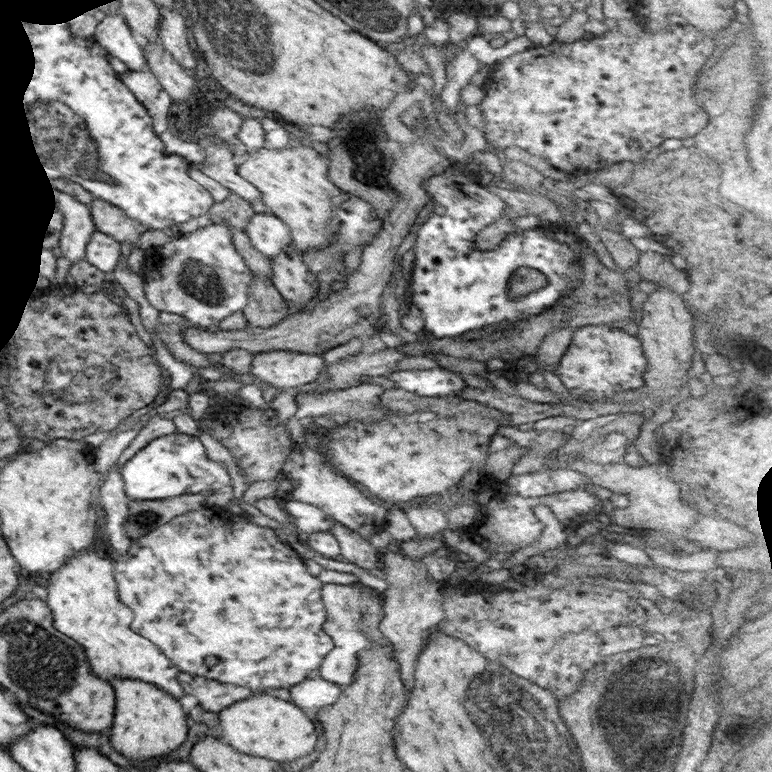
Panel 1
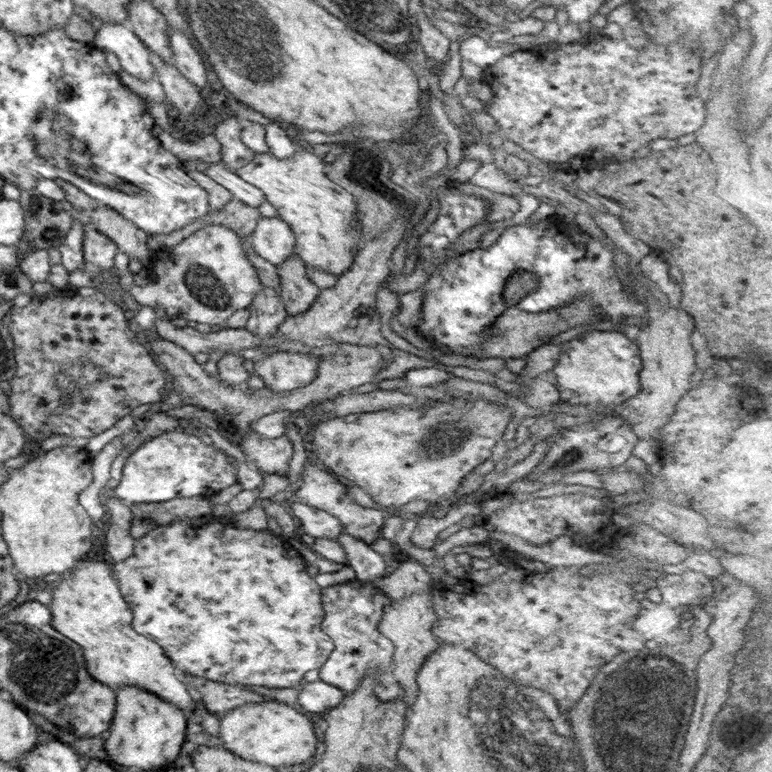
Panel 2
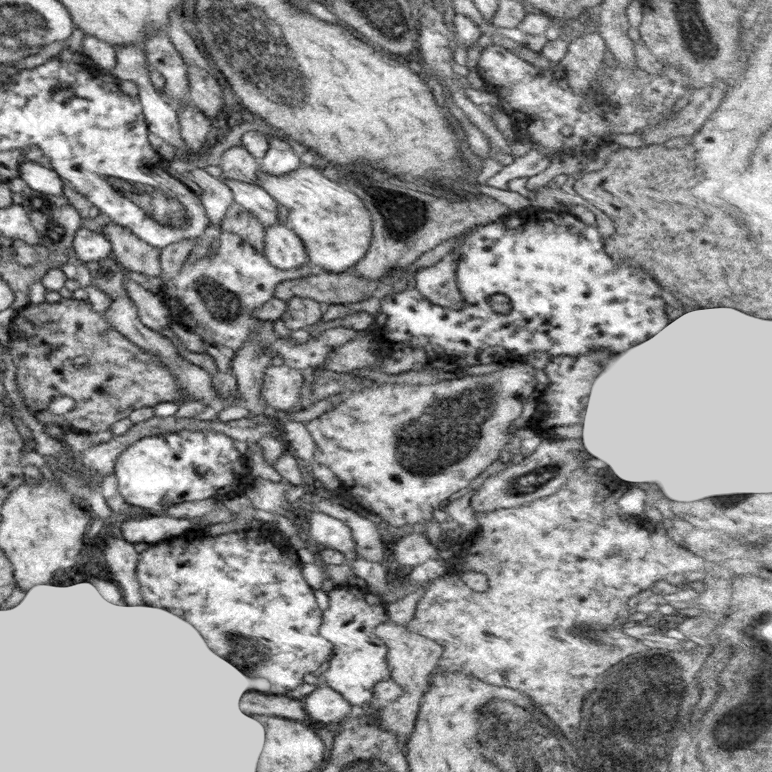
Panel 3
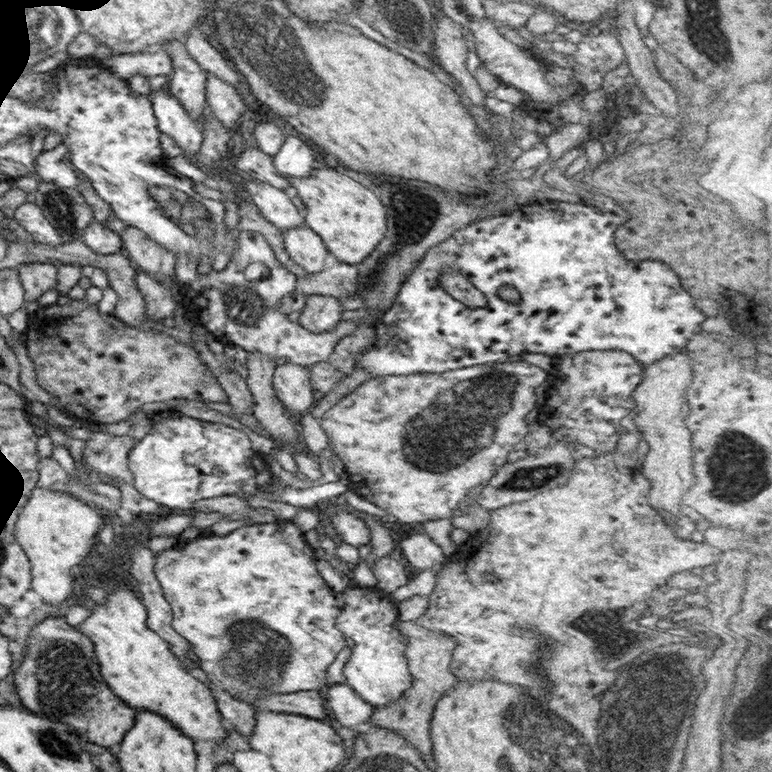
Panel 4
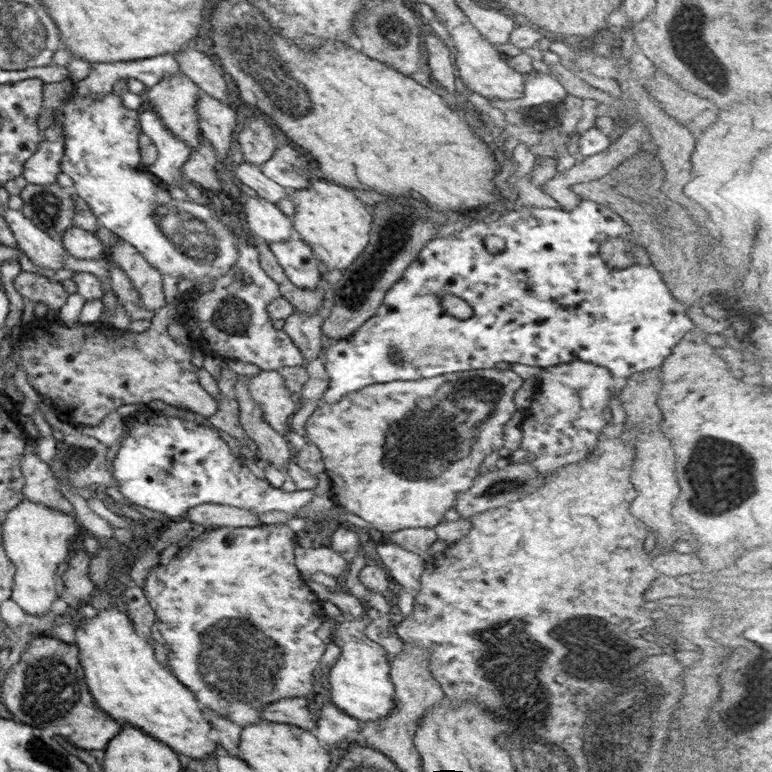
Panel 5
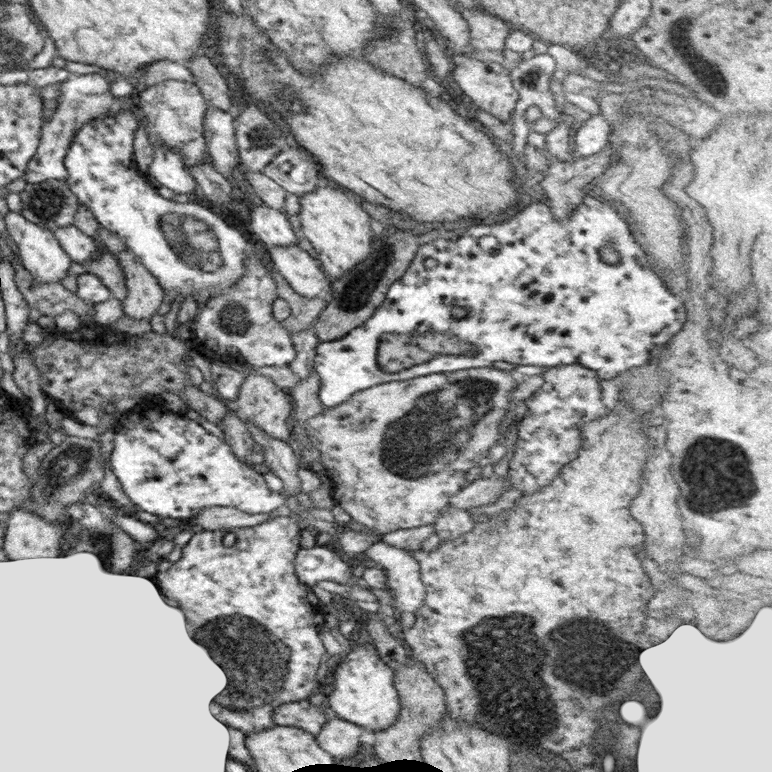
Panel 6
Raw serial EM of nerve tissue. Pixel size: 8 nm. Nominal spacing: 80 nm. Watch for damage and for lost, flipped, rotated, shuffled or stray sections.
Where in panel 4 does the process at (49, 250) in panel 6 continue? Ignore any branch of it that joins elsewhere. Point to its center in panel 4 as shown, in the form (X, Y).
(30, 217)

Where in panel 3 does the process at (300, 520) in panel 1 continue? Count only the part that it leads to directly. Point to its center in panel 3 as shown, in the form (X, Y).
(328, 531)

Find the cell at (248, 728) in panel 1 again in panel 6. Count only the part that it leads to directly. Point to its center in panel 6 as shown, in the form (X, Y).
(289, 757)

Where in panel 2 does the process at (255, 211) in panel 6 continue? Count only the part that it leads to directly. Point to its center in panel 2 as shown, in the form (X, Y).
(242, 191)

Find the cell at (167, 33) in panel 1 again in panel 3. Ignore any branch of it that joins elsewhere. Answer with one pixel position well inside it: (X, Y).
(205, 92)

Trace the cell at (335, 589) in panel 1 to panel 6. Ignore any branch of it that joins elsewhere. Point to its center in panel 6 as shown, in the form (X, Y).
(364, 692)

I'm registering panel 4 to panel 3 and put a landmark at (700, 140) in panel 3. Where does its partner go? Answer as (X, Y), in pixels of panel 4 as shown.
(713, 131)

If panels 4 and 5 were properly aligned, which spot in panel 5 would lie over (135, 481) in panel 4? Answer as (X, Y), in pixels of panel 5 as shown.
(119, 486)

